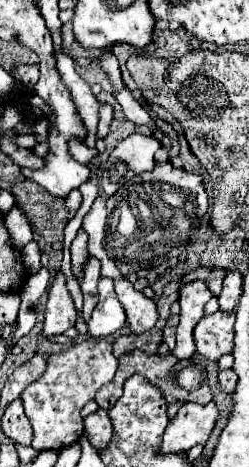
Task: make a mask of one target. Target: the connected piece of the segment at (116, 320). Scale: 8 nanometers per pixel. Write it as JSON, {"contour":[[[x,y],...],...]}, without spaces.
{"contour":[[[111,278],[99,280],[99,302],[91,314],[87,324],[91,338],[105,338],[107,334],[115,334],[125,324],[123,306],[117,300]]]}

